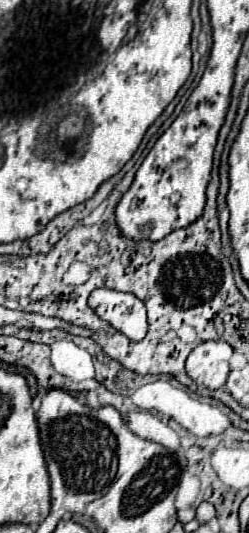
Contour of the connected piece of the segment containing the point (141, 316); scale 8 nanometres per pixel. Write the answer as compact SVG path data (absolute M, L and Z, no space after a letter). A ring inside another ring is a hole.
M95 289L89 295L89 305L91 305L91 309L97 311L97 315L103 321L111 323L117 331L121 331L131 341L141 341L145 337L145 333L147 333L147 313L145 313L145 305L133 293L121 293L121 291L111 291L111 289Z

